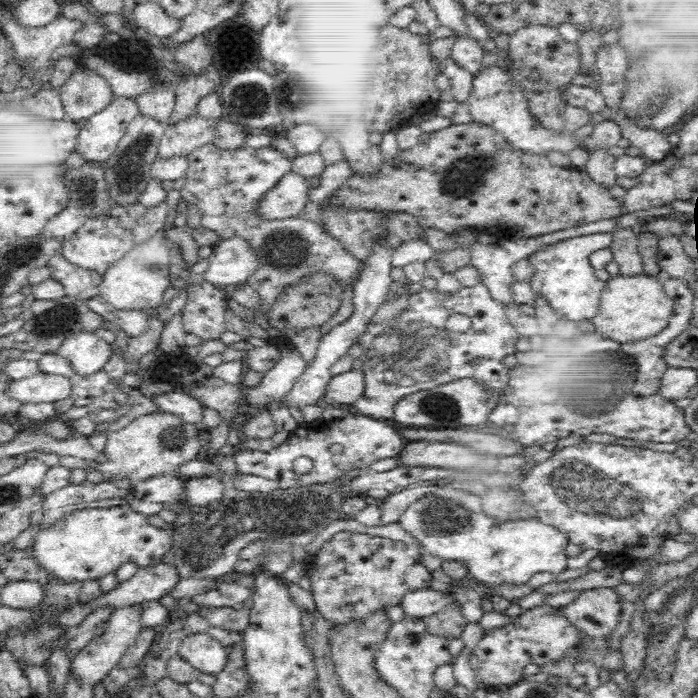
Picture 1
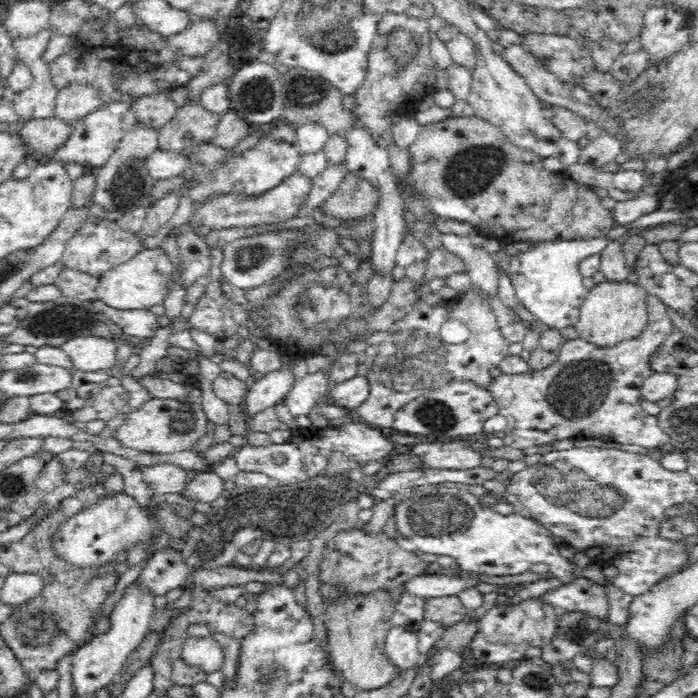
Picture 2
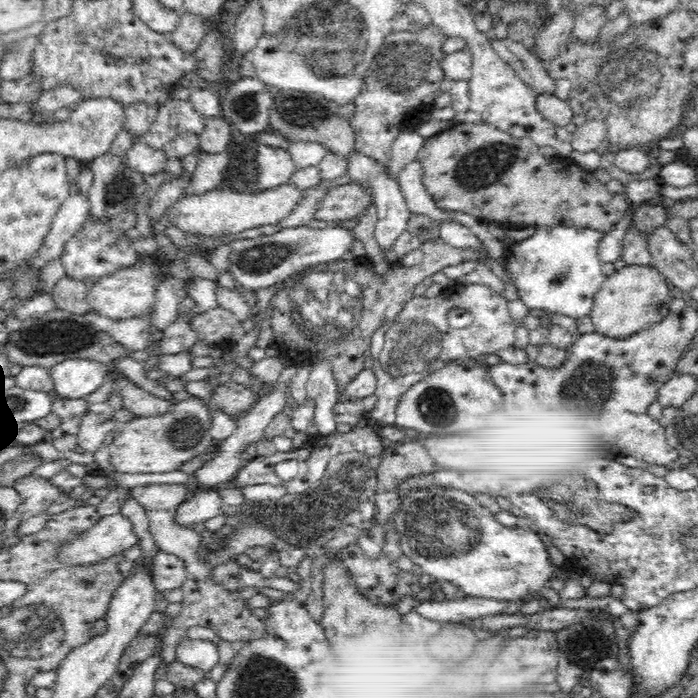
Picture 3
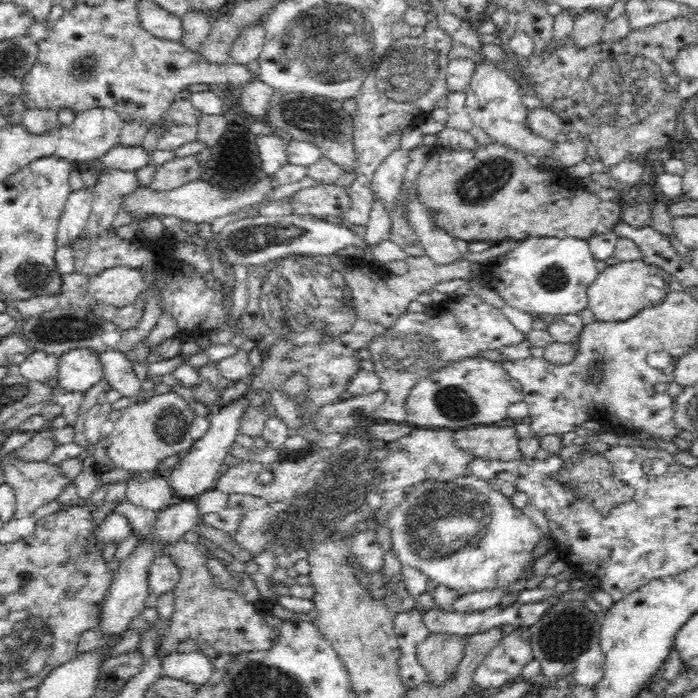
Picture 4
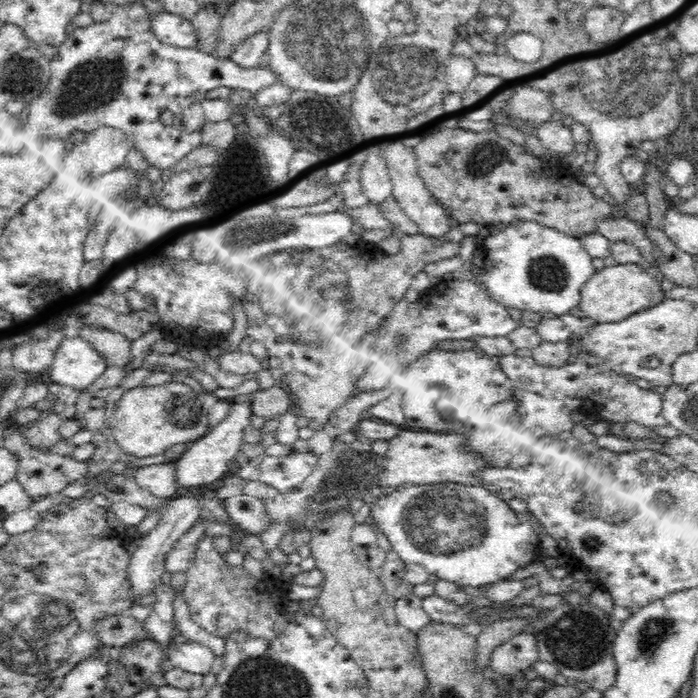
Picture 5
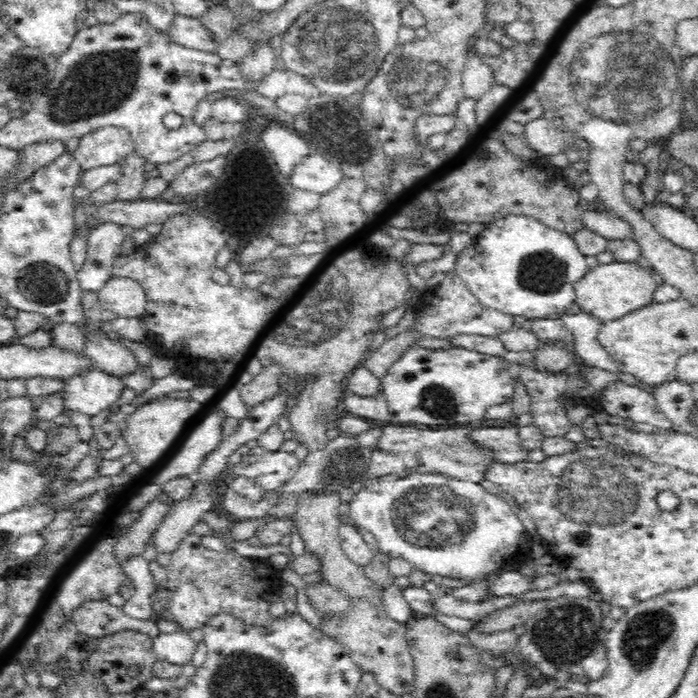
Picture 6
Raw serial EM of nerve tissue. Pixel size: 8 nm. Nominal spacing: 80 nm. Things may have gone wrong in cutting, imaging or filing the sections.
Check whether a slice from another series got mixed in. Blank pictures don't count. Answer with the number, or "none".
none

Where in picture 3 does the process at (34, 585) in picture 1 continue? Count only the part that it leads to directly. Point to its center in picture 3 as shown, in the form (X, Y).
(0, 594)

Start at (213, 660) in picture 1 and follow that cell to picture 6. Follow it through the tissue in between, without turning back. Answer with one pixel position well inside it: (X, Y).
(178, 648)

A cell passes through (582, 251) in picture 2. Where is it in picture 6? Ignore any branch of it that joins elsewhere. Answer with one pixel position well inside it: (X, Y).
(518, 267)

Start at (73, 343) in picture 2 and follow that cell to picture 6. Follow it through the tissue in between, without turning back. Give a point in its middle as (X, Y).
(89, 395)

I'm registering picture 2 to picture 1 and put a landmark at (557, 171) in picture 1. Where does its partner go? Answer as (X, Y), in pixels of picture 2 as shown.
(556, 177)

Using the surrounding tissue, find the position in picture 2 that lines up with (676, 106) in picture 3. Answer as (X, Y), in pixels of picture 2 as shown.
(689, 130)

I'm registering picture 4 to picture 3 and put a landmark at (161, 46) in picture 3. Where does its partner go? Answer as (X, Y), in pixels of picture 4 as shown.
(161, 51)

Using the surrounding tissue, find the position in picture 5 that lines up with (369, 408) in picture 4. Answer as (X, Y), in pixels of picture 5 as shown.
(370, 405)

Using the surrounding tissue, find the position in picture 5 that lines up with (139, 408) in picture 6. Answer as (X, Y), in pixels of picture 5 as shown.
(124, 387)

